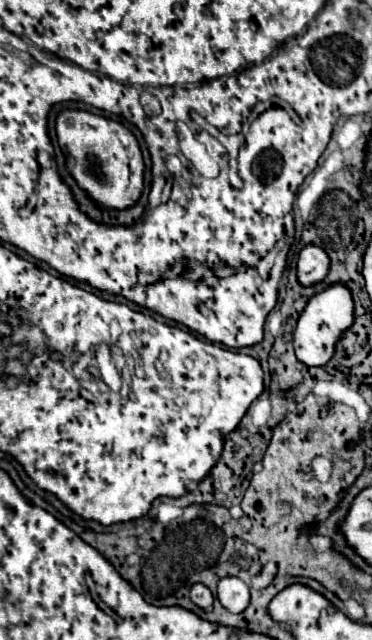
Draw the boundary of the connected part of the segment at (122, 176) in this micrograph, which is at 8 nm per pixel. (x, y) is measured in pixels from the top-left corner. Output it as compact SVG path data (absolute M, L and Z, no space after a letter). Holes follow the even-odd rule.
M62 110L56 116L56 136L60 148L68 150L68 172L82 190L106 210L128 210L138 204L144 192L144 156L136 136L120 122L86 112L86 110ZM90 158L96 158L102 168L102 180L92 180L86 166Z

